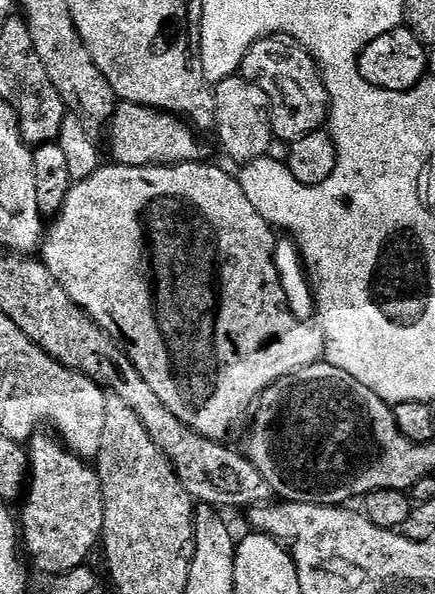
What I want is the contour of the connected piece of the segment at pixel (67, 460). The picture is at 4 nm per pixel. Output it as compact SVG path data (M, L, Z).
M46 432L35 433L28 443L28 485L21 499L21 506L20 538L28 558L30 553L29 561L32 566L34 561L36 569L43 570L44 573L50 574L49 576L57 576L77 566L87 565L86 557L93 552L94 546L96 550L101 543L104 528L102 485L97 469L87 459L67 450L57 437Z

